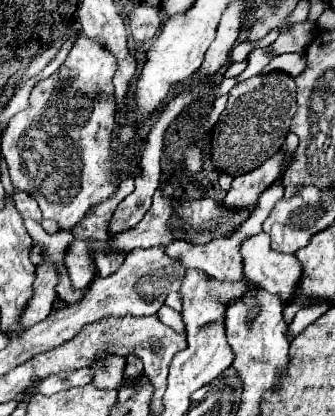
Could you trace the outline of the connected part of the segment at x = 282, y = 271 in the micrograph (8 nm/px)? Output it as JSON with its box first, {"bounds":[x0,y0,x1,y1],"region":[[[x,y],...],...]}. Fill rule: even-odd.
{"bounds":[240,232,302,308],"region":[[[260,232],[258,236],[246,240],[240,248],[240,254],[242,254],[242,260],[244,260],[244,276],[262,286],[264,290],[268,290],[270,294],[276,294],[280,300],[282,300],[282,306],[286,308],[294,296],[296,296],[296,288],[298,288],[298,282],[302,280],[302,264],[298,262],[296,256],[290,256],[290,254],[280,254],[280,252],[272,252],[270,248],[270,238]]]}

